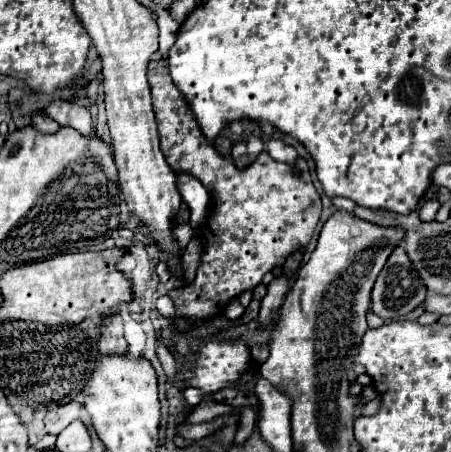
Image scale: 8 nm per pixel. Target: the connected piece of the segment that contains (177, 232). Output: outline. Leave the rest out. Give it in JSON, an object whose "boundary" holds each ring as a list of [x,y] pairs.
{"boundary":[[[188,223],[178,225],[178,227],[174,229],[174,237],[178,239],[178,243],[180,243],[180,247],[182,247],[182,249],[188,245],[188,241],[192,239],[192,235],[194,235],[194,229],[192,229]]]}

